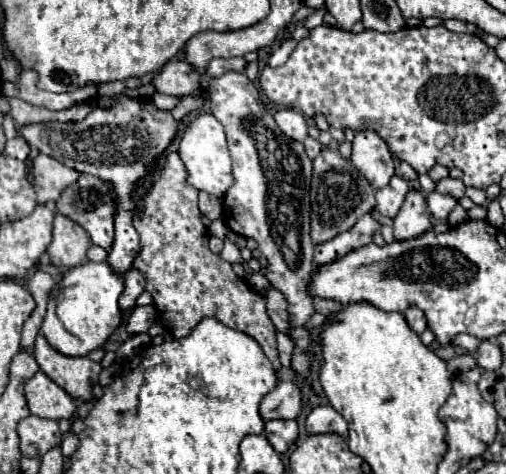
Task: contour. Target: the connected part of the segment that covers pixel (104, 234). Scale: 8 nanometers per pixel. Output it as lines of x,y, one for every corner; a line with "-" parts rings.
81,175
67,191
57,199
57,211
75,219
91,237
91,241
103,249
109,249
113,243
113,219
115,219
115,197
109,191
109,185
91,175

